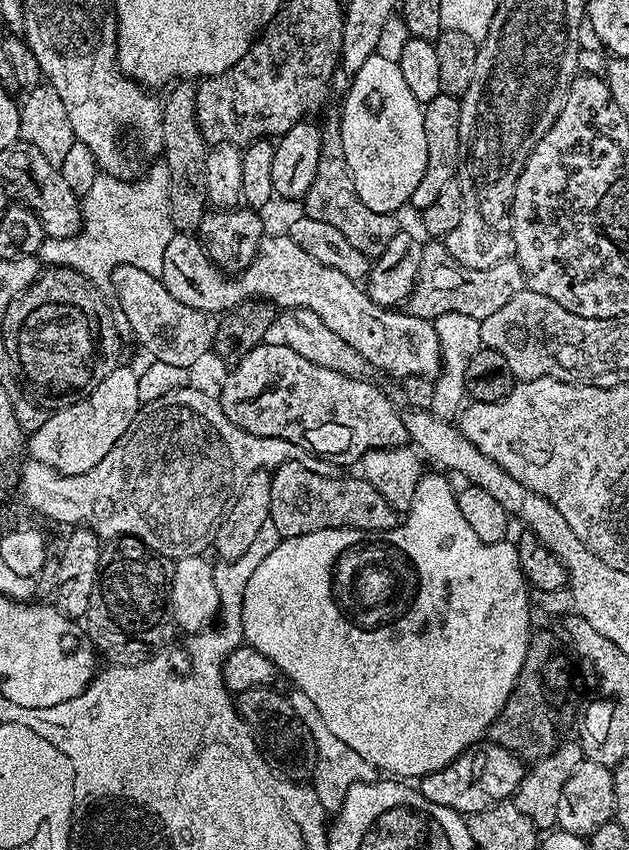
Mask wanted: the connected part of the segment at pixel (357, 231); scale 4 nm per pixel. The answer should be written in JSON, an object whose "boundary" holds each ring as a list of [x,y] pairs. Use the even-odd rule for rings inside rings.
{"boundary":[[[332,118],[332,121],[322,128],[324,141],[322,142],[322,154],[318,162],[318,174],[314,174],[314,182],[310,182],[310,190],[302,201],[303,215],[310,218],[318,218],[318,222],[326,222],[329,226],[335,226],[341,234],[362,254],[369,258],[381,256],[390,246],[390,238],[401,231],[402,224],[395,219],[395,215],[378,210],[370,210],[362,198],[358,198],[358,190],[354,190],[354,178],[346,166],[346,158],[342,150],[342,134],[340,133],[339,119]]]}

